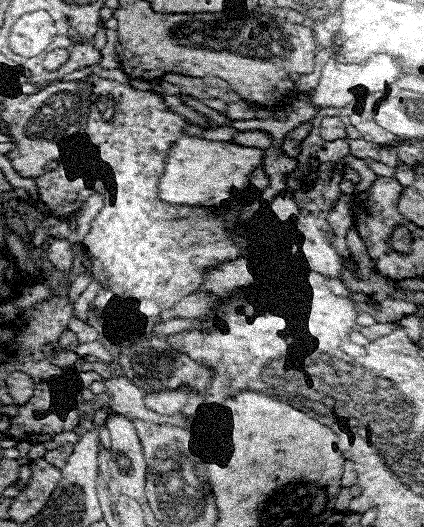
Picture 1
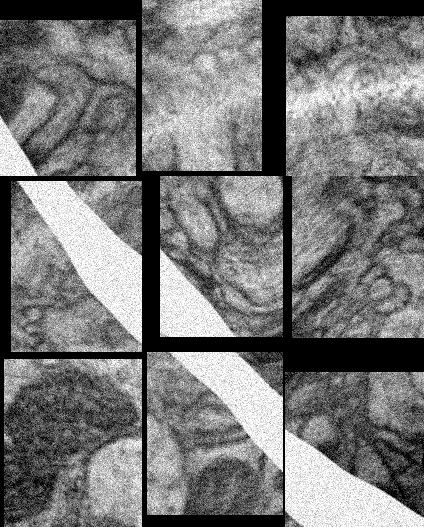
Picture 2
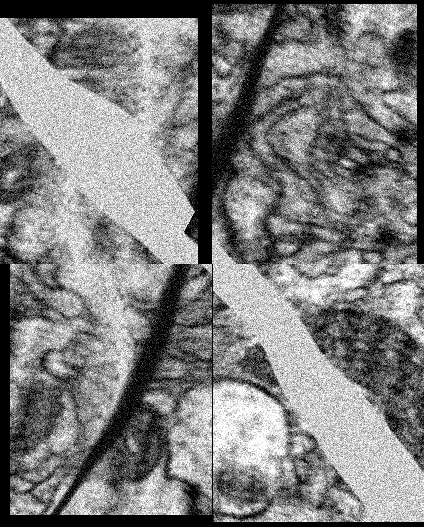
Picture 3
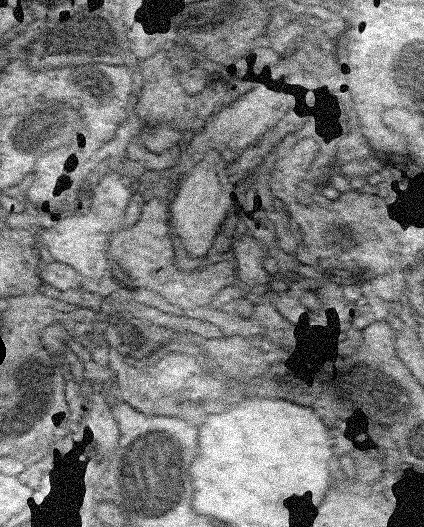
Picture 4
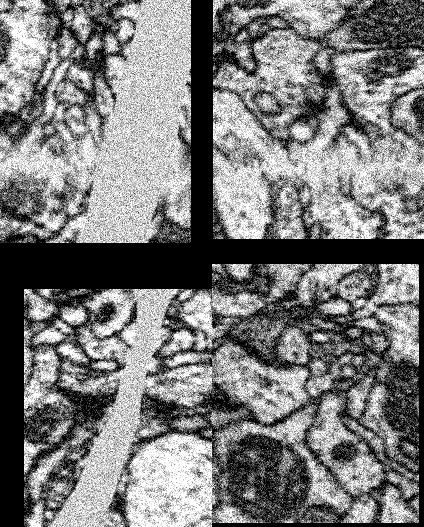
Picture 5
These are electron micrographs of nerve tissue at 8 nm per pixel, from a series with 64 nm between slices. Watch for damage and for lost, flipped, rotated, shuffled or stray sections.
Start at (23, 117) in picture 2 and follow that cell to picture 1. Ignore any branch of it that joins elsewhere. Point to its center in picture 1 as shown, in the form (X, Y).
(412, 116)

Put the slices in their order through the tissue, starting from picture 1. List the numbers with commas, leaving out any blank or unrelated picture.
1, 2, 3, 4, 5

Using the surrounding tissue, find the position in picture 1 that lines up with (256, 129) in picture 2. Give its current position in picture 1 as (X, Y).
(149, 138)

